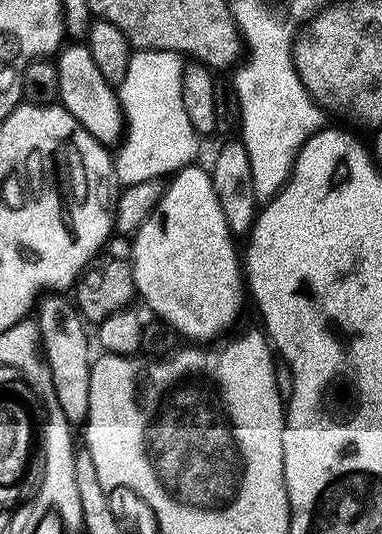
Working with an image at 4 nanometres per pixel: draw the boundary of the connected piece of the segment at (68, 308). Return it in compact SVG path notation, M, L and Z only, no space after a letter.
M47 296L40 304L38 301L37 336L41 341L42 357L49 366L54 403L64 412L65 418L72 426L79 426L86 421L89 410L89 378L93 351L91 352L90 346L87 345L88 325L79 315L76 305L68 297L67 300L63 296Z

